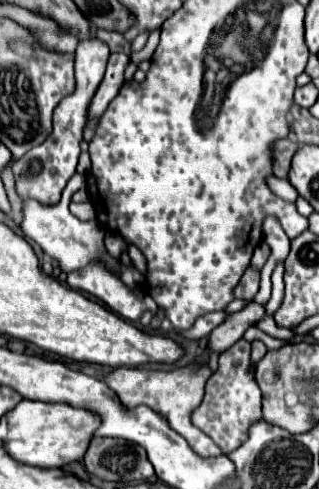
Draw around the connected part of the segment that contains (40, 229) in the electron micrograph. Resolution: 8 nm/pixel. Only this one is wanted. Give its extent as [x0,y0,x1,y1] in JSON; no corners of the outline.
[20,173,106,273]

